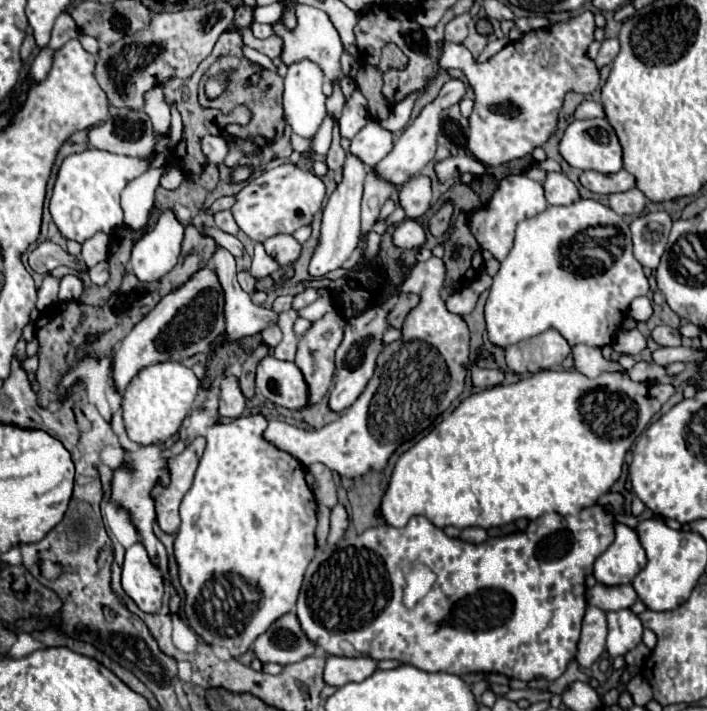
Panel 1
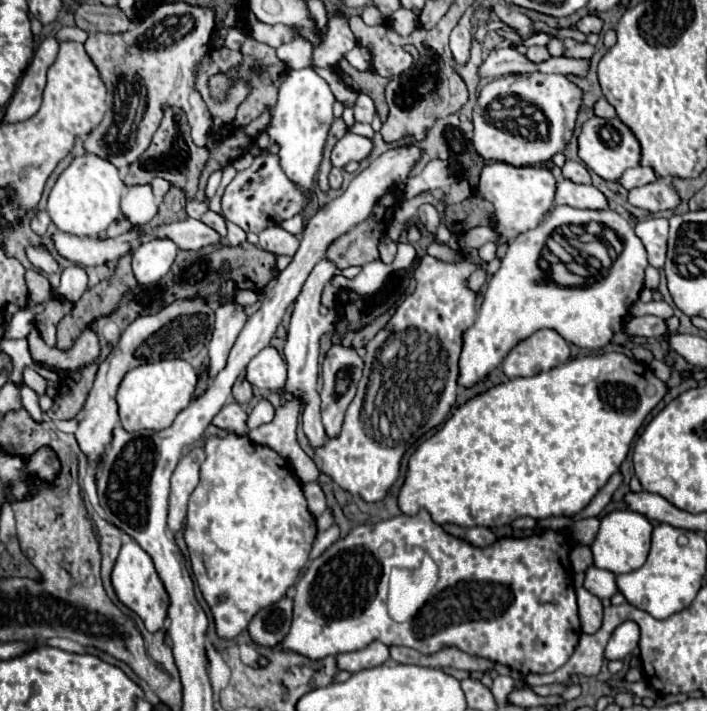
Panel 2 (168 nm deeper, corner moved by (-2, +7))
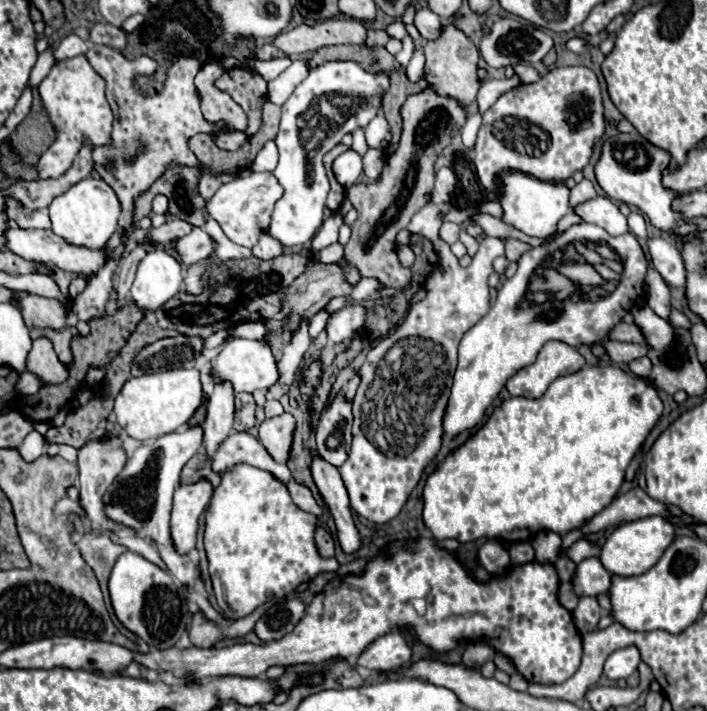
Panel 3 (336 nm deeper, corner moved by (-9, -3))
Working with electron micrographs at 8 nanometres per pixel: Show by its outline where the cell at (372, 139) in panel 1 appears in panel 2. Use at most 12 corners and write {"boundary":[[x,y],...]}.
{"boundary":[[347,133],[333,149],[331,161],[343,167],[363,161],[375,143],[371,137]]}

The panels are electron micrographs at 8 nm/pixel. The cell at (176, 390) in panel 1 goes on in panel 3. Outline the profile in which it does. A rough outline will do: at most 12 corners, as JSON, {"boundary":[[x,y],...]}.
{"boundary":[[200,373],[130,377],[116,423],[144,441],[176,431],[202,405]]}

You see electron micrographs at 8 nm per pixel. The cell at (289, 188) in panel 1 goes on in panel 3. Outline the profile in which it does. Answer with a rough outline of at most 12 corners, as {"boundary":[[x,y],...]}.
{"boundary":[[236,177],[206,203],[236,245],[254,247],[282,187]]}

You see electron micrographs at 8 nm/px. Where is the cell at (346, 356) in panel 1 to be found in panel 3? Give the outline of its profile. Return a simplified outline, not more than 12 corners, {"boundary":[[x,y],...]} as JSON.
{"boundary":[[340,393],[316,425],[316,451],[334,467],[350,453],[352,407]]}

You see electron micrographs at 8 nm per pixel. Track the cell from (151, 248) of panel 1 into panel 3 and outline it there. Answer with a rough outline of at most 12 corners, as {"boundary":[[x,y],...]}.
{"boundary":[[148,253],[130,287],[130,301],[156,311],[180,291],[180,261]]}

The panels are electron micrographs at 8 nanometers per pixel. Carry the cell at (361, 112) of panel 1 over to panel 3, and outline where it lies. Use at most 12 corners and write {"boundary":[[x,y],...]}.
{"boundary":[[380,113],[366,125],[368,145],[378,149],[390,129]]}

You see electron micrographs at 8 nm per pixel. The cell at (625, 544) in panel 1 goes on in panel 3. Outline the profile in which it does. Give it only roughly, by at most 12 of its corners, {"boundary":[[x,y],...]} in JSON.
{"boundary":[[662,515],[616,527],[600,561],[642,575],[676,537]]}

